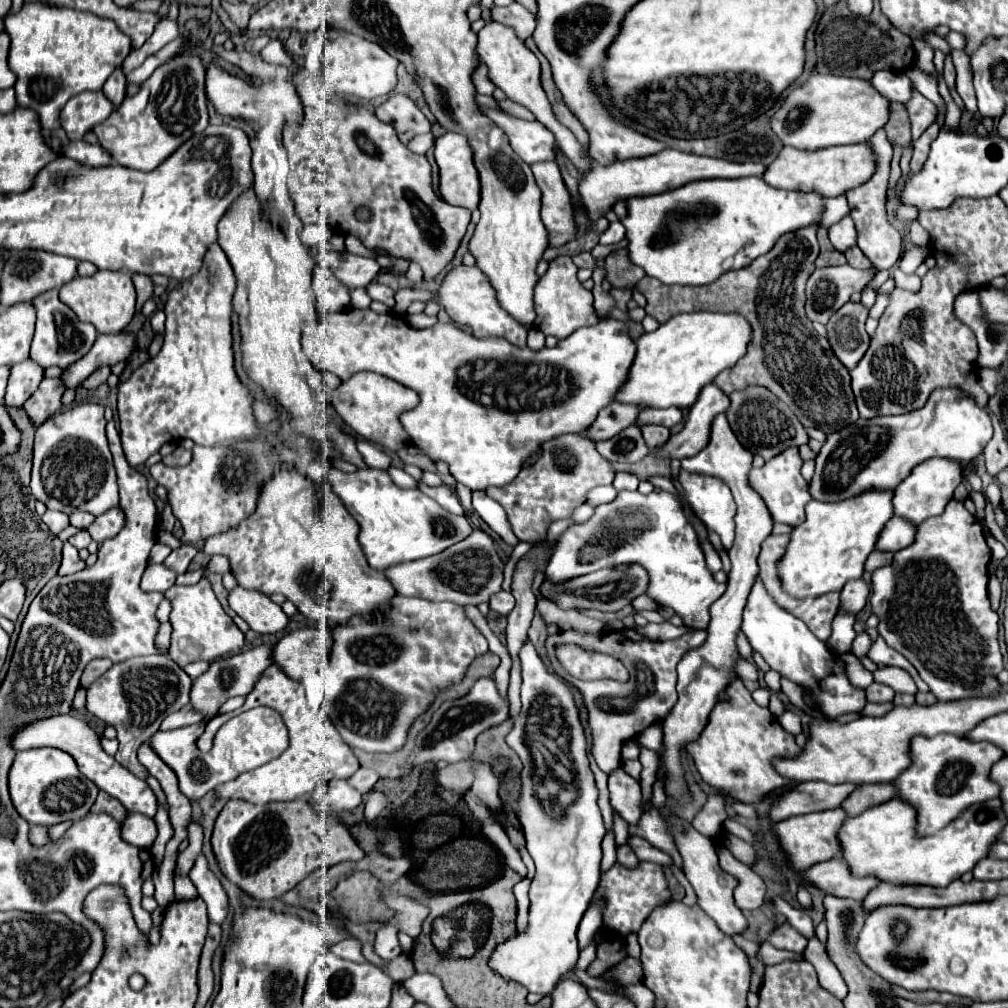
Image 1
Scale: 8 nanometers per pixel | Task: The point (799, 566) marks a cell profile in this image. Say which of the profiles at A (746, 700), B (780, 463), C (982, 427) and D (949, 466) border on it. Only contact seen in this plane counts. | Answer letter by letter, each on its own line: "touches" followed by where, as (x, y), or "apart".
A: apart
B: touches (805, 514)
C: touches (851, 497)
D: touches (892, 503)

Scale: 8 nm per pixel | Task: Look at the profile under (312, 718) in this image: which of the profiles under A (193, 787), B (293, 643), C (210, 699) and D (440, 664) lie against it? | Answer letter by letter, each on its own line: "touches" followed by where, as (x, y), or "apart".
A: touches (231, 718)
B: touches (302, 670)
C: touches (258, 678)
D: touches (338, 733)

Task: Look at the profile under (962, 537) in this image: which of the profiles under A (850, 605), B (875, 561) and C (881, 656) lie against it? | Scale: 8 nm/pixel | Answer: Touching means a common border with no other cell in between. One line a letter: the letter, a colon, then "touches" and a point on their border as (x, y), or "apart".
A: touches (869, 592)
B: touches (884, 566)
C: touches (905, 657)

